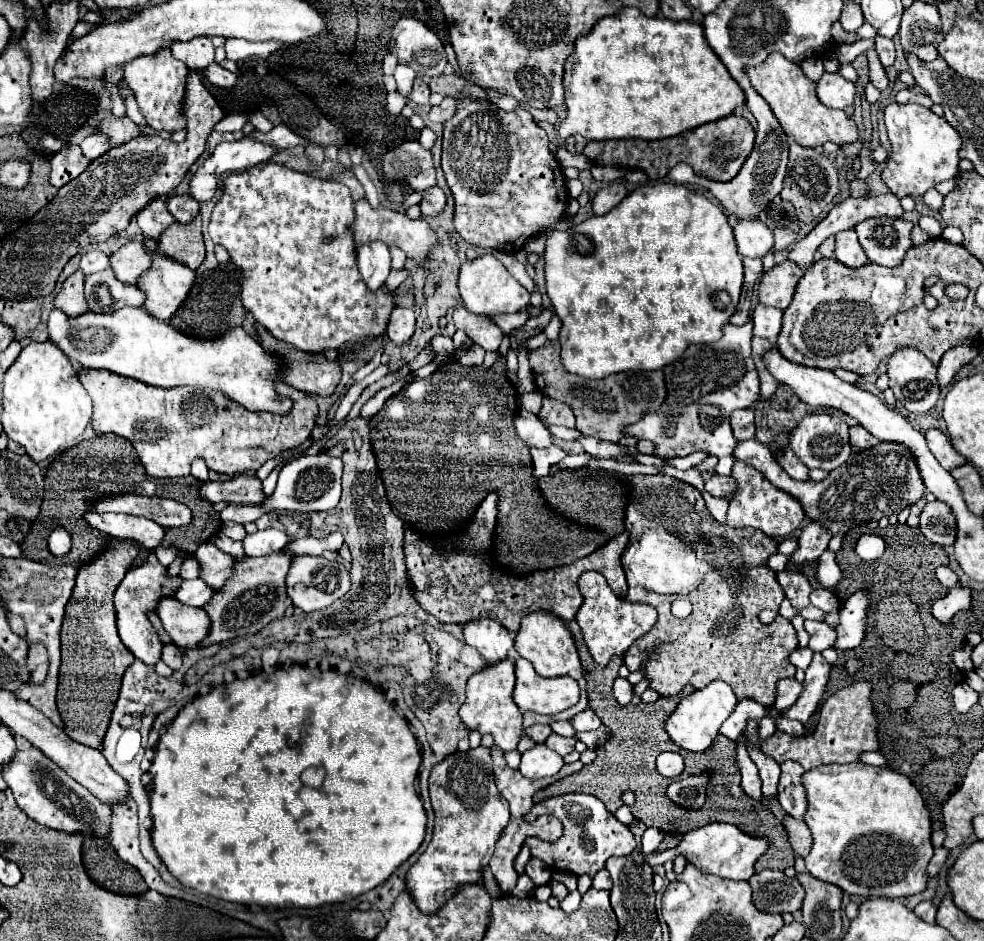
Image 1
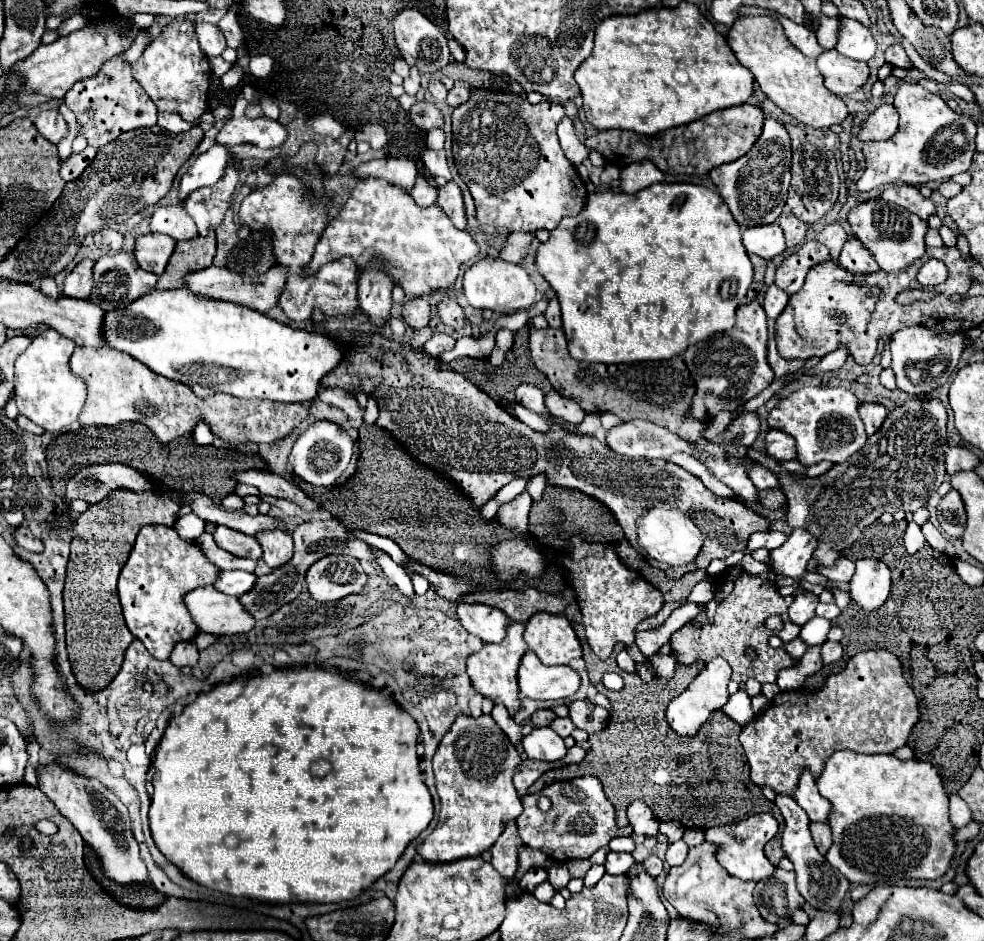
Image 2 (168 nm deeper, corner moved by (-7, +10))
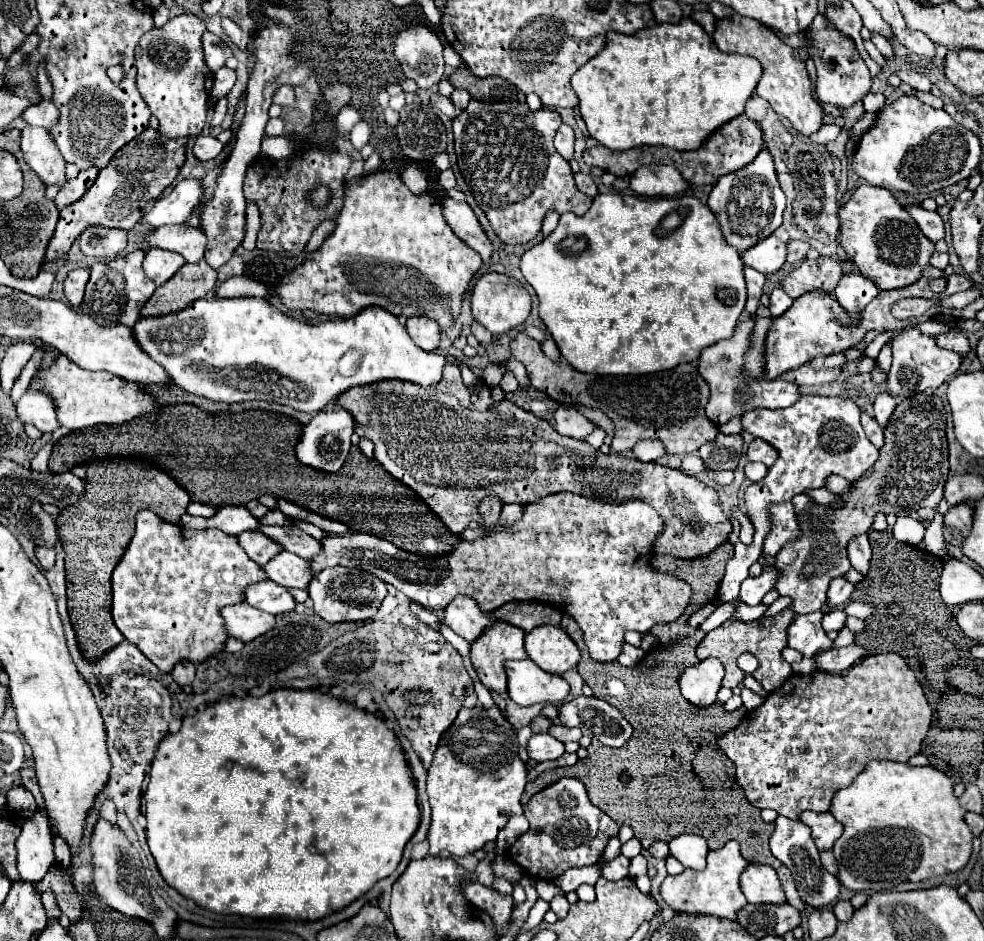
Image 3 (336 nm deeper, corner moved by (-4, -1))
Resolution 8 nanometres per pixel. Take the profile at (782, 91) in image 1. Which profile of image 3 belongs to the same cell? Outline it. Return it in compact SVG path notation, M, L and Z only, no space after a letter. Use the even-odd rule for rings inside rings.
M732 15L728 19L716 21L716 31L714 31L714 41L720 51L724 53L740 53L740 55L750 55L762 63L762 79L756 87L756 93L764 97L772 109L790 121L790 125L802 133L804 137L810 137L822 127L824 119L824 107L820 101L816 101L812 95L812 81L804 65L804 57L800 55L798 49L792 49L784 45L768 27L762 23L748 19L748 17L738 17Z

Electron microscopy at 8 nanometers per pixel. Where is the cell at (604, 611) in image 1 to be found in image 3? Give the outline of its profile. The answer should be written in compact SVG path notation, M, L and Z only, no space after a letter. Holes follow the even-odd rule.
M556 493L536 503L528 503L524 507L522 521L514 523L512 527L498 527L498 515L502 511L502 503L498 497L484 499L478 506L478 511L484 515L484 527L490 531L490 537L478 541L464 541L450 555L422 557L416 553L402 551L390 541L374 535L346 533L322 537L322 557L310 559L310 569L314 569L314 573L320 573L330 565L360 567L362 571L382 577L382 581L394 585L408 599L432 611L446 609L446 605L458 595L474 597L484 613L490 613L514 599L548 601L550 605L574 617L574 621L584 633L584 643L590 651L590 657L600 663L614 661L622 653L626 631L644 633L656 623L672 623L684 613L688 605L692 593L690 585L686 585L682 579L676 579L674 575L656 573L648 565L652 557L652 543L664 525L660 515L648 503L628 501L620 505L610 505L602 501L588 501L574 493Z

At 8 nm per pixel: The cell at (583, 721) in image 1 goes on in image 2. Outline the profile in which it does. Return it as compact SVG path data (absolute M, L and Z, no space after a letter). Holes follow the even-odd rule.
M575 700L569 704L569 718L577 728L593 734L607 726L609 712L591 700Z

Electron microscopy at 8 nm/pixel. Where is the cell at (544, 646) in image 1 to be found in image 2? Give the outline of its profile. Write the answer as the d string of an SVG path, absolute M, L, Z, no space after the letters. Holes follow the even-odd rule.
M539 612L525 624L523 638L547 666L569 664L573 658L581 658L579 638L565 616Z

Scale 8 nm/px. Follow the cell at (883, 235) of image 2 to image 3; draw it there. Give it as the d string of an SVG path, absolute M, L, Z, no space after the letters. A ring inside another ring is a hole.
M858 187L850 201L840 207L840 243L858 271L870 277L878 289L900 289L920 279L924 265L934 253L934 245L922 235L918 225L902 209L888 189Z

